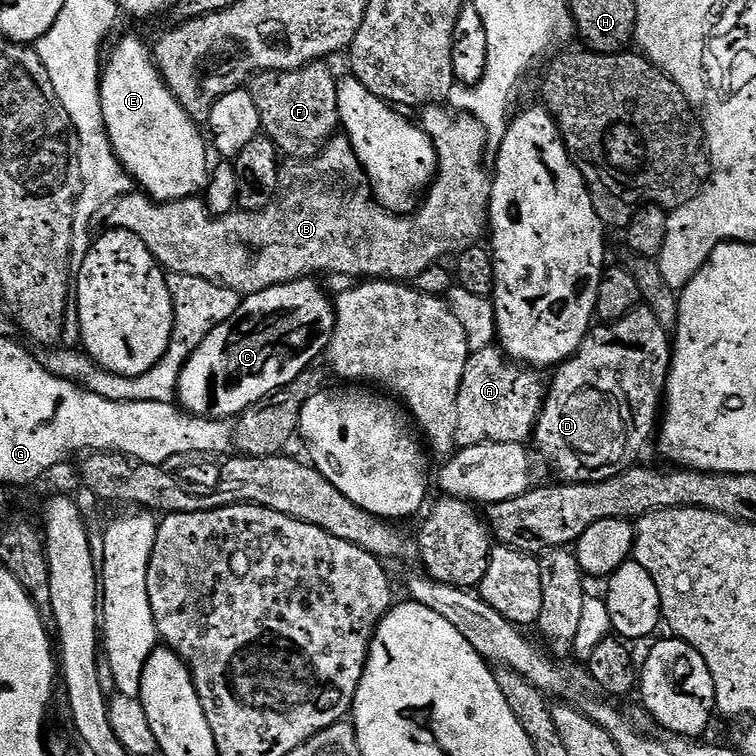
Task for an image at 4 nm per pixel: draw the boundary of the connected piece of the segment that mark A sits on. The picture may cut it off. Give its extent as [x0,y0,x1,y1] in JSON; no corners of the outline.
[456,346,546,448]

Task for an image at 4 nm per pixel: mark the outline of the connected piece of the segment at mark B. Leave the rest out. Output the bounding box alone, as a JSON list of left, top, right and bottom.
[107,106,492,294]

